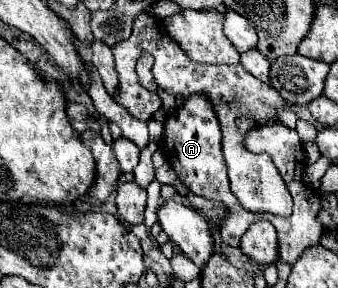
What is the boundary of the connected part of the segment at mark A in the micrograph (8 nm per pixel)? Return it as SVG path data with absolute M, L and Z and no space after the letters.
M192 93L192 97L188 97L188 101L182 107L172 109L166 115L166 121L164 121L164 157L172 165L172 169L178 173L178 179L182 185L186 185L192 193L226 207L228 215L220 219L218 231L220 231L220 237L224 243L238 247L240 237L246 233L248 225L252 225L252 221L258 221L262 217L258 213L246 211L240 205L240 201L234 197L234 193L230 191L228 169L226 169L224 157L222 157L220 121L216 117L212 101L204 93Z

